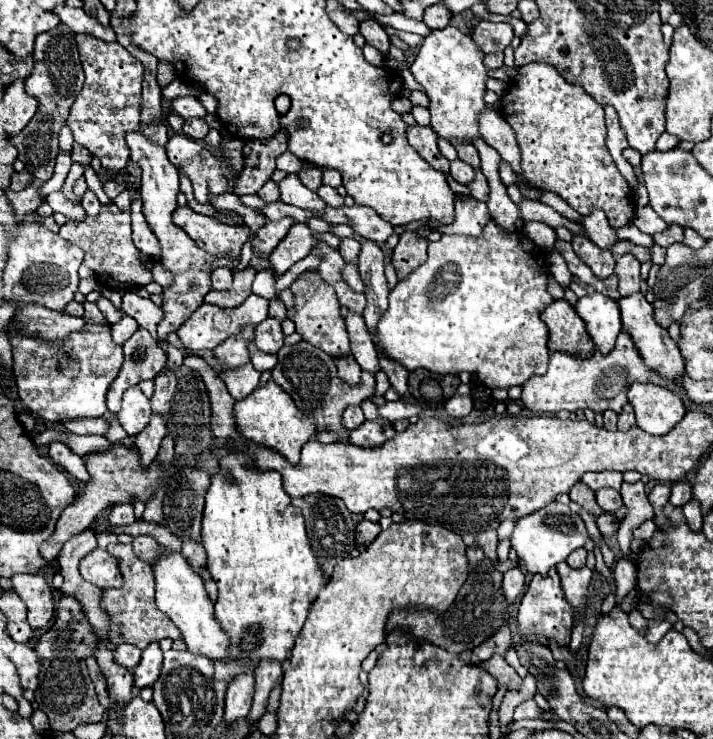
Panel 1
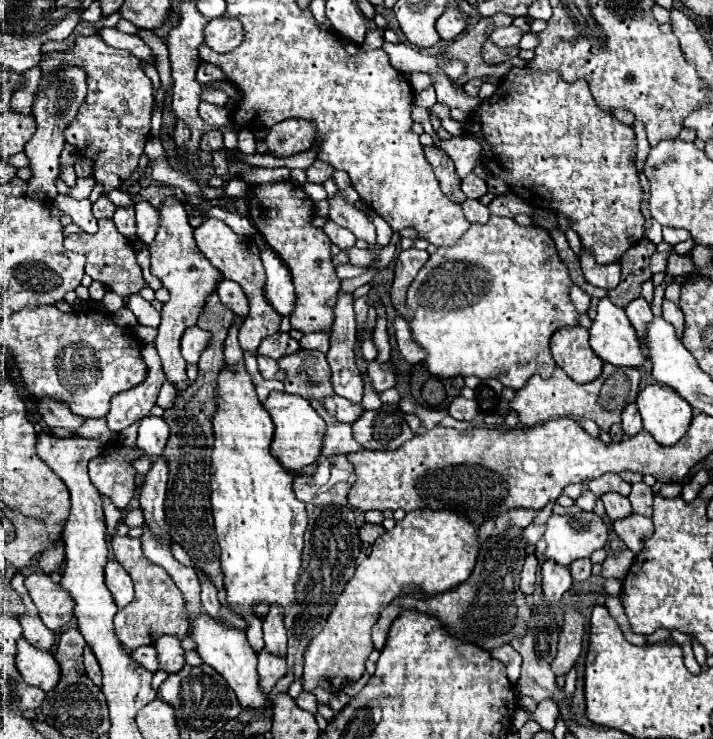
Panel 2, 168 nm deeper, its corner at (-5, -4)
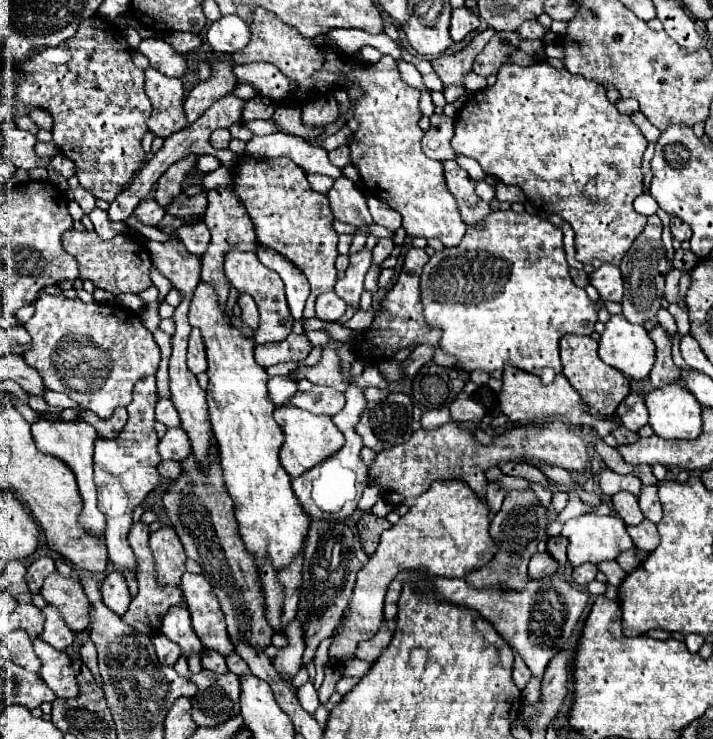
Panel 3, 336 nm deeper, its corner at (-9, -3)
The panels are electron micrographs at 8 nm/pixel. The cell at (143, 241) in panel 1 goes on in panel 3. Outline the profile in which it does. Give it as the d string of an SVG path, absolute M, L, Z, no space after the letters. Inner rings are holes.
M145 199L143 203L139 203L139 207L135 207L133 213L143 225L157 225L165 215L165 211L155 203L155 199Z

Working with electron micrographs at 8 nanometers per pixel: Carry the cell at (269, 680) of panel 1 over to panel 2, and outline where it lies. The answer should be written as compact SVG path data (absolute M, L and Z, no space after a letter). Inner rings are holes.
M271 608L271 612L263 620L263 638L265 650L273 656L287 656L287 632L283 628L283 616L279 616L279 608Z

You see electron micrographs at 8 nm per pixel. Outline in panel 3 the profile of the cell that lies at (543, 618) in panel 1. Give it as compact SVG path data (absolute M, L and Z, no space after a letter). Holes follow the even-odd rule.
M557 535L557 537L549 537L547 539L547 551L561 563L565 565L567 563L567 555L565 555L565 549L567 549L567 539L563 535Z

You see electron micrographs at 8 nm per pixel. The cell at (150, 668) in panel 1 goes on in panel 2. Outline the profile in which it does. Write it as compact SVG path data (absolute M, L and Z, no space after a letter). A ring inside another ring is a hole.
M161 636L155 642L157 658L159 658L159 670L165 670L167 674L179 672L179 668L185 664L183 660L183 648L175 636Z

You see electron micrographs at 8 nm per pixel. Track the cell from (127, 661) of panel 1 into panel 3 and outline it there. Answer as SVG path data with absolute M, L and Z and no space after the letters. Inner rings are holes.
M153 635L151 637L151 641L153 641L153 645L155 645L155 651L157 651L157 657L159 657L159 661L161 663L167 663L167 665L175 665L177 663L177 659L181 657L181 649L179 649L179 645L175 645L175 643L171 643L165 635Z

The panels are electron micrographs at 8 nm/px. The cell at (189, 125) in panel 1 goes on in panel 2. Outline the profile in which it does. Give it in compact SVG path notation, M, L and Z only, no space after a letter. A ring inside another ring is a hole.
M209 130L203 134L201 142L199 142L199 148L205 150L205 152L213 152L213 150L219 150L223 148L223 136L219 130Z

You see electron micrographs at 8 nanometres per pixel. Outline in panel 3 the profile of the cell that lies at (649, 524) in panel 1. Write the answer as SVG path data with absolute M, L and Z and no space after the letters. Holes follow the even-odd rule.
M645 519L643 523L629 527L629 535L635 543L635 547L643 549L643 551L653 551L659 545L659 533L657 533L657 525L651 523L649 519Z

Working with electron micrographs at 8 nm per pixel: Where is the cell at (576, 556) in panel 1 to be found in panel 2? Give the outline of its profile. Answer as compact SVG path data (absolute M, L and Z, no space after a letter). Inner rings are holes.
M579 558L569 566L569 570L571 570L571 576L573 576L575 582L587 580L591 576L591 560L589 558Z

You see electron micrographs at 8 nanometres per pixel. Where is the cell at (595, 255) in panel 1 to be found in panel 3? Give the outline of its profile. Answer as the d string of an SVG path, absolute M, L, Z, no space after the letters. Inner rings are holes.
M601 265L589 275L589 283L599 291L599 301L621 303L623 299L623 279L615 265Z

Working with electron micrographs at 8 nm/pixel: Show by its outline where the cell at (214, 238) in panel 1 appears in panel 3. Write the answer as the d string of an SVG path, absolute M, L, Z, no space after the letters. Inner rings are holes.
M229 251L225 257L225 275L229 283L239 291L247 293L255 299L259 313L261 313L261 323L259 329L255 331L255 343L269 343L269 341L283 341L292 332L294 318L292 317L287 301L285 301L285 291L283 291L283 281L281 277L267 269L263 263L259 263L255 253L241 253L241 251Z

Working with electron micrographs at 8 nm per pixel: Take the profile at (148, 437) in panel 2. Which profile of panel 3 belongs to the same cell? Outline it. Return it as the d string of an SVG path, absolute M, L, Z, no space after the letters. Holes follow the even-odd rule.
M181 427L167 429L165 437L159 441L159 455L163 459L175 459L175 461L183 461L191 455L191 443Z

